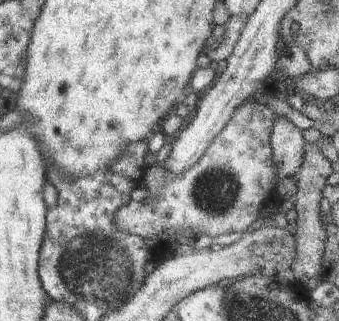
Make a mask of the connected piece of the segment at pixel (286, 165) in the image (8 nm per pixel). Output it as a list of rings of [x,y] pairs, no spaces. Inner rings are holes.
[[[277,117],[272,127],[270,144],[272,160],[277,168],[276,180],[294,176],[300,172],[308,143],[302,137],[302,130],[285,117]]]

